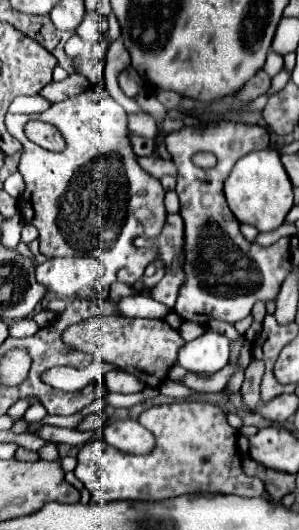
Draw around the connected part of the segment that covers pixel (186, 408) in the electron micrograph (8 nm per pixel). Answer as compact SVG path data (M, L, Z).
M210 403L156 405L140 413L140 423L156 437L156 447L146 455L118 453L104 439L88 441L78 451L76 477L92 493L92 501L164 501L190 493L232 493L240 497L262 497L264 483L242 473L238 431L226 421L220 407Z

